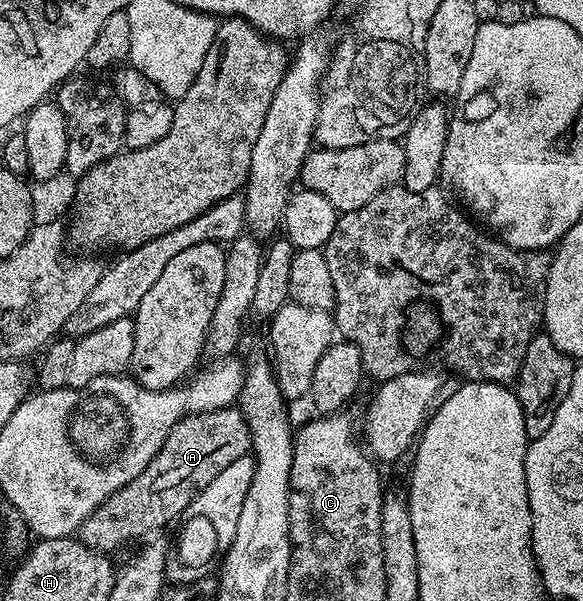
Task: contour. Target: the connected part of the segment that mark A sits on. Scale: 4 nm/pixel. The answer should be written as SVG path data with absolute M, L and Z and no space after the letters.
M230 406L214 412L200 412L194 416L184 416L171 430L167 442L163 442L159 454L155 454L155 458L149 463L147 470L143 470L143 474L139 474L139 478L135 478L115 494L111 494L111 498L107 498L107 502L99 505L81 523L79 539L87 546L94 548L96 552L113 554L113 551L127 540L131 540L135 536L145 536L148 532L153 532L156 528L171 523L173 519L176 521L184 513L187 505L201 493L203 486L207 486L207 482L213 481L226 466L231 466L231 462L235 462L235 458L246 455L250 448L251 434L240 407Z

